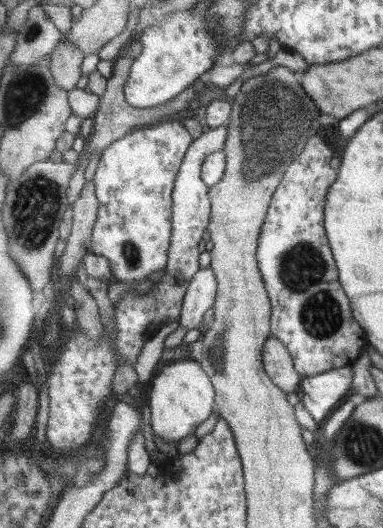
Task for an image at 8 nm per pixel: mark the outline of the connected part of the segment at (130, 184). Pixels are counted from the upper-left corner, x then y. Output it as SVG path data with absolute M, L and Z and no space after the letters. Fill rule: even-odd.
M161 121L134 129L102 150L94 180L100 210L90 252L108 261L116 281L142 282L151 272L164 269L173 182L192 141L177 121Z

